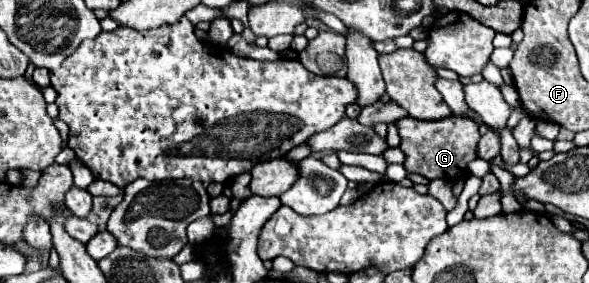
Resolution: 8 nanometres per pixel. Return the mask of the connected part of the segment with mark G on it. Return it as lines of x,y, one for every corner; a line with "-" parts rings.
404,117
396,121
400,133
400,149
406,155
404,167
410,173
424,175
426,179
446,179
454,181
458,175
466,173
466,165
476,159
476,145
480,139
478,125
472,119
464,117
448,117
440,121
418,121
412,117

